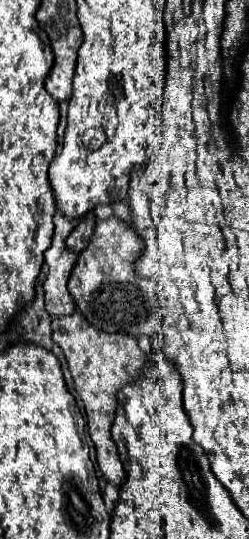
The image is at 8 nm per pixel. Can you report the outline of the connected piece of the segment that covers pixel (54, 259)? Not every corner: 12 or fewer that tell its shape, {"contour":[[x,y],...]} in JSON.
{"contour":[[54,215],[52,245],[44,253],[46,311],[52,319],[72,315],[68,277],[76,253],[66,249],[74,229]]}

